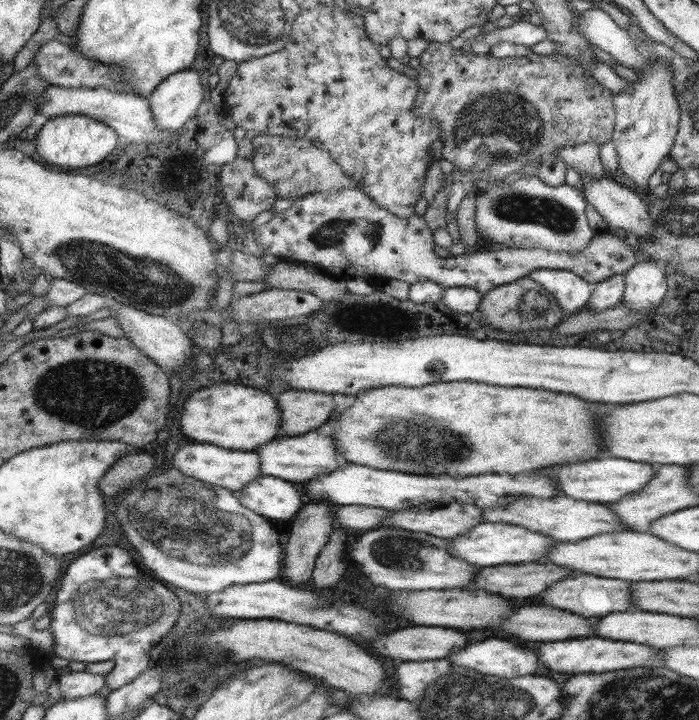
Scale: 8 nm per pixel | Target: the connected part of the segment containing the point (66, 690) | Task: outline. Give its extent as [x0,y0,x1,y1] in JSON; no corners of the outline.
[58,670,105,700]

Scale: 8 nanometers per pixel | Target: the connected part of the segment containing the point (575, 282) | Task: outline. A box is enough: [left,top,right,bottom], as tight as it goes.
[527,268,592,313]

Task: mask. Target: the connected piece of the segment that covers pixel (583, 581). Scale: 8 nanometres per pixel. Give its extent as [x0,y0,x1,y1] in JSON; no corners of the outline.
[541,574,629,618]

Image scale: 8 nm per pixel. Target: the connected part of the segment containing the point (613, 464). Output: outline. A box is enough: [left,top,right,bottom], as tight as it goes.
[554,457,655,503]

